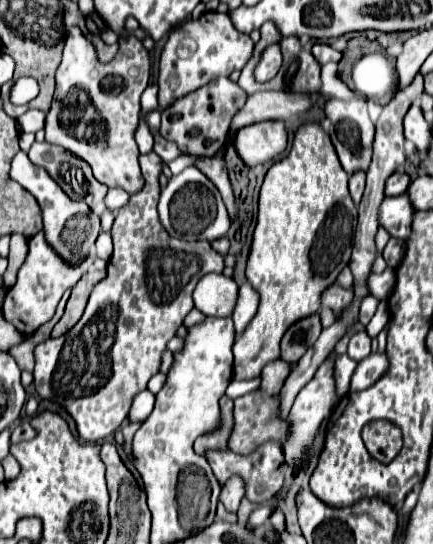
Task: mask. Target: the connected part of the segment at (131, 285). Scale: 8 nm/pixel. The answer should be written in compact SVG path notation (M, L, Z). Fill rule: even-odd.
M149 152L149 154L139 156L139 164L141 164L141 172L143 172L145 184L143 184L143 188L141 188L139 192L131 194L131 196L129 196L129 202L127 202L123 208L119 208L119 212L115 214L115 222L113 222L113 230L111 230L111 234L113 234L113 256L111 256L111 260L109 260L109 264L107 264L107 276L93 288L93 292L91 292L91 296L89 296L89 302L87 302L87 308L85 308L81 320L79 320L67 334L59 336L59 338L51 338L51 340L47 340L47 342L43 342L43 344L39 344L39 346L35 348L35 358L37 358L37 362L35 362L35 372L33 372L33 376L35 376L37 394L41 396L41 400L51 400L51 402L61 404L61 406L67 410L67 414L75 420L77 434L79 434L79 438L85 440L85 442L99 442L99 440L107 438L109 434L113 434L113 432L123 424L123 420L127 418L127 408L129 408L129 404L131 404L131 396L135 396L135 392L145 390L145 388L147 388L147 380L149 380L155 372L159 372L161 352L165 350L167 342L175 336L175 328L181 326L185 314L193 308L193 304L191 304L191 292L193 292L197 280L201 280L201 278L203 278L205 274L209 274L209 272L223 272L223 256L217 254L217 252L211 248L209 242L185 242L185 240L171 238L171 236L165 232L165 228L159 224L159 214L157 214L157 202L159 202L159 174L161 174L161 164L163 164L163 162L159 160L159 156L155 156L155 152ZM107 304L111 304L111 306L117 310L113 344L107 344L107 338L105 338L105 344L103 344L103 336L107 334L107 314L105 314L105 312L107 312Z

